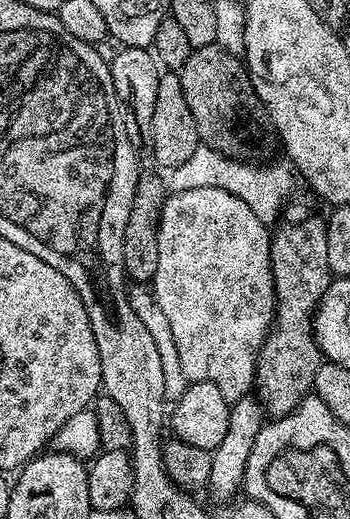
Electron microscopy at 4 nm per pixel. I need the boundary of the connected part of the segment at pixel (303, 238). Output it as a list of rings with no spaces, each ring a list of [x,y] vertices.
[[[291,203],[284,218],[273,225],[270,265],[274,283],[274,322],[258,355],[256,395],[271,417],[287,416],[303,398],[311,395],[316,370],[324,362],[314,340],[314,309],[330,289],[326,220],[310,212],[306,204]]]

